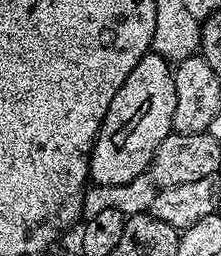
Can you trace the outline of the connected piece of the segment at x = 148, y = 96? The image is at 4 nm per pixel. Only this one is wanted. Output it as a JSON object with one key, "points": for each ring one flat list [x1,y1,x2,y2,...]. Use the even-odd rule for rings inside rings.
{"points":[[150,53,144,55,127,73,127,81,119,85,119,93,111,100,111,109,103,117,97,139,93,143,93,152,89,154,89,177,96,186,109,185,109,179,117,179,117,151,121,151,121,139,153,139,153,143,162,143,173,131,175,117,175,81,170,60,162,55]]}

